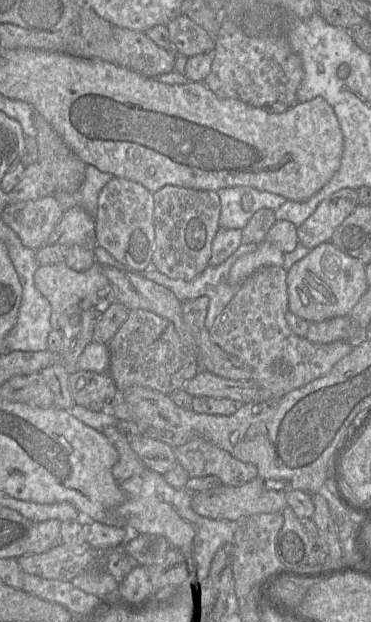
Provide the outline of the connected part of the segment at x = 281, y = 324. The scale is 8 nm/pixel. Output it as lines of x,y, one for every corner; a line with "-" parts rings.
263,266
250,275
240,286
223,312
216,318
209,330
211,339
223,351
247,363
252,370
252,380
258,384
253,402
275,402
294,389
324,376
344,356
348,355
355,343
335,341
327,344
312,343
295,334
289,327
285,315
288,309
288,271
279,266

